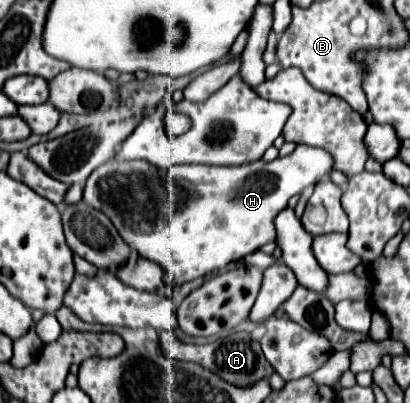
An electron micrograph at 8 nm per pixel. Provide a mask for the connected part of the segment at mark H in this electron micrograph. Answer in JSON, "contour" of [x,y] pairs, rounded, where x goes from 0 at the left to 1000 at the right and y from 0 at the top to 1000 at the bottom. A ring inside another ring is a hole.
{"contour":[[[722,362],[722,372],[693,392],[673,392],[663,402],[624,397],[590,412],[424,412],[400,422],[346,397],[268,397],[215,437],[205,501],[229,521],[254,526],[288,566],[288,581],[322,615],[332,615],[346,640],[390,655],[410,700],[449,705],[517,670],[551,665],[561,650],[580,650],[595,635],[634,620],[634,610],[668,600],[668,536],[702,511],[702,496],[717,481],[737,481],[741,467],[800,447],[810,422],[810,387],[795,372],[766,362]]]}

